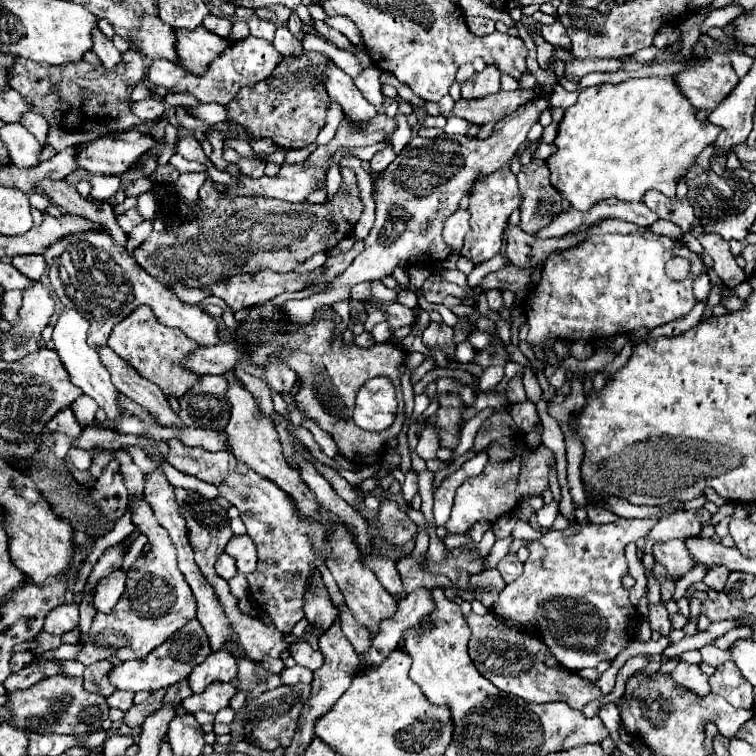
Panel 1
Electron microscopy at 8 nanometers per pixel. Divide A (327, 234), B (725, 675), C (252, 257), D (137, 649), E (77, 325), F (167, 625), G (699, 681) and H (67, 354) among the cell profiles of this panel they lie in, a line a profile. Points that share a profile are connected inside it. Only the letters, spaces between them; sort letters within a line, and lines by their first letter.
A C
B
D F
E H
G

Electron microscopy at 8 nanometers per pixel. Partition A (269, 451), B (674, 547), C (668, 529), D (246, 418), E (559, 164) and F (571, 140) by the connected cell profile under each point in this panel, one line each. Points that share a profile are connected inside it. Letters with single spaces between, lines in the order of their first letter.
A D
B
C
E F

